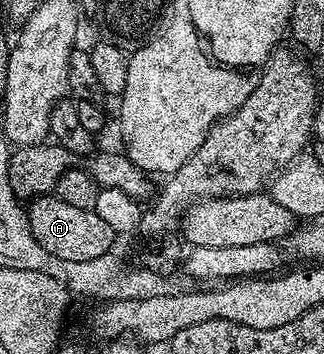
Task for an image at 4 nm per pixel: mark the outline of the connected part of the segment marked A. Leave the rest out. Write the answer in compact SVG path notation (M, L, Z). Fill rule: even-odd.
M48 194L33 199L28 206L28 217L32 236L40 243L40 248L60 260L93 260L115 249L116 235L107 222L100 220L94 210L76 208L73 204L64 204L55 196L48 200Z

